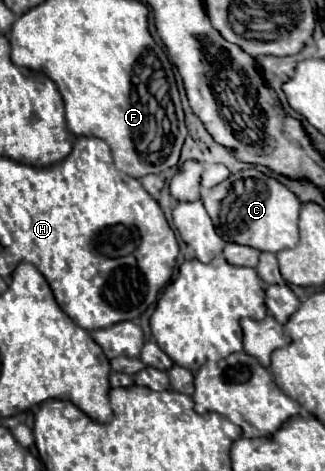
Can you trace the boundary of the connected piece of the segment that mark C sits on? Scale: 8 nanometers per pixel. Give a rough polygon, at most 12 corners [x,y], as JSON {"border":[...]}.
{"border":[[253,167],[201,201],[227,243],[299,241],[299,199]]}

